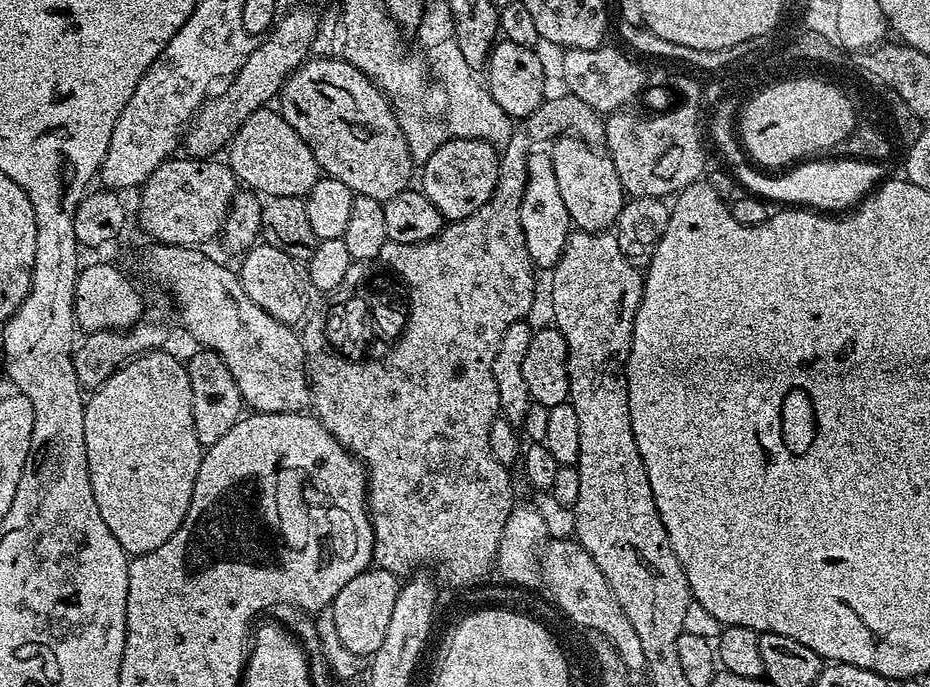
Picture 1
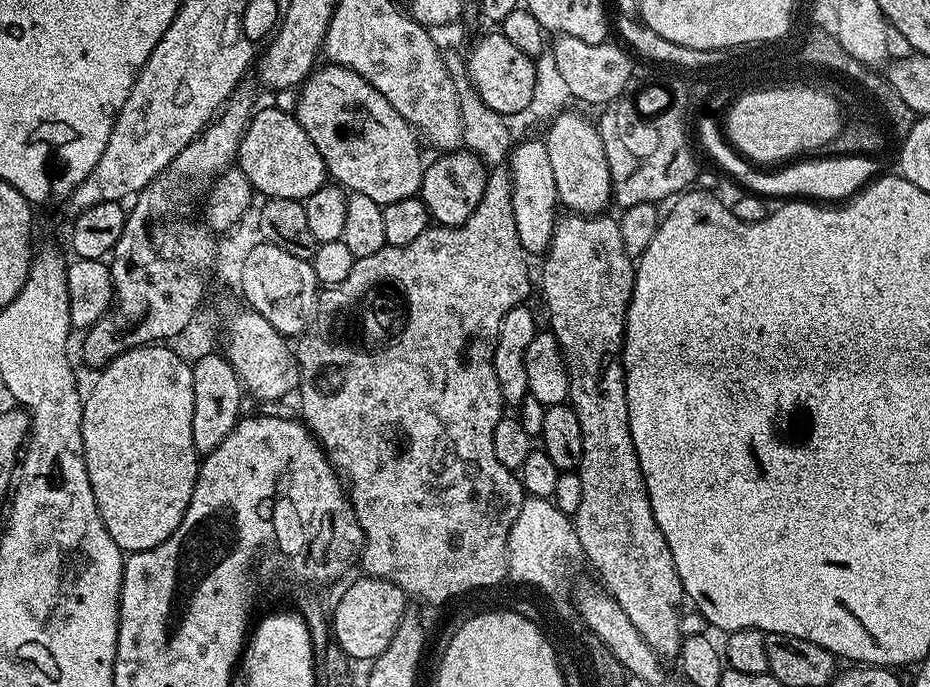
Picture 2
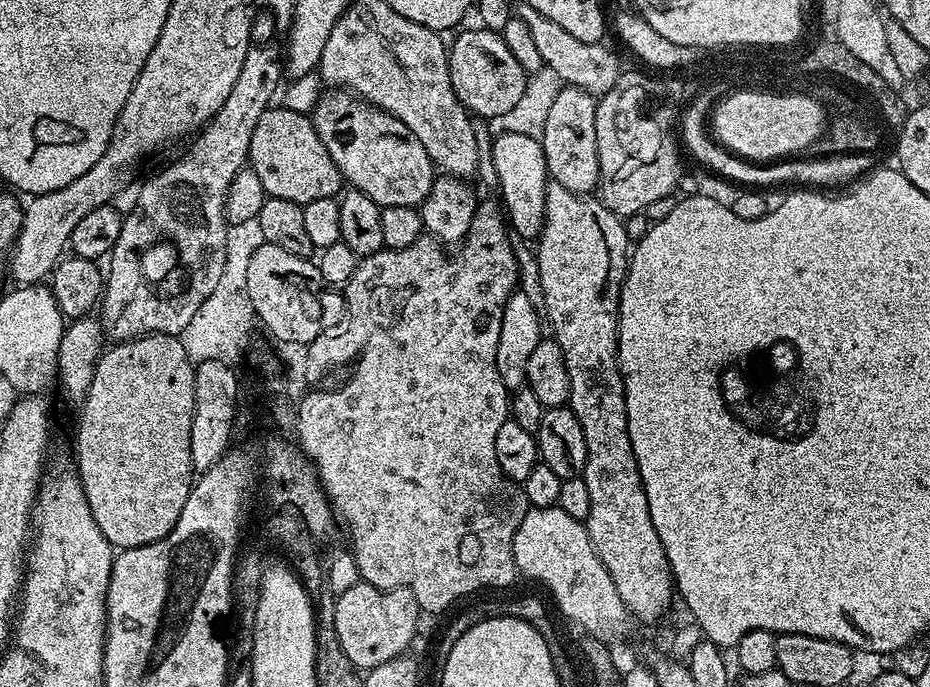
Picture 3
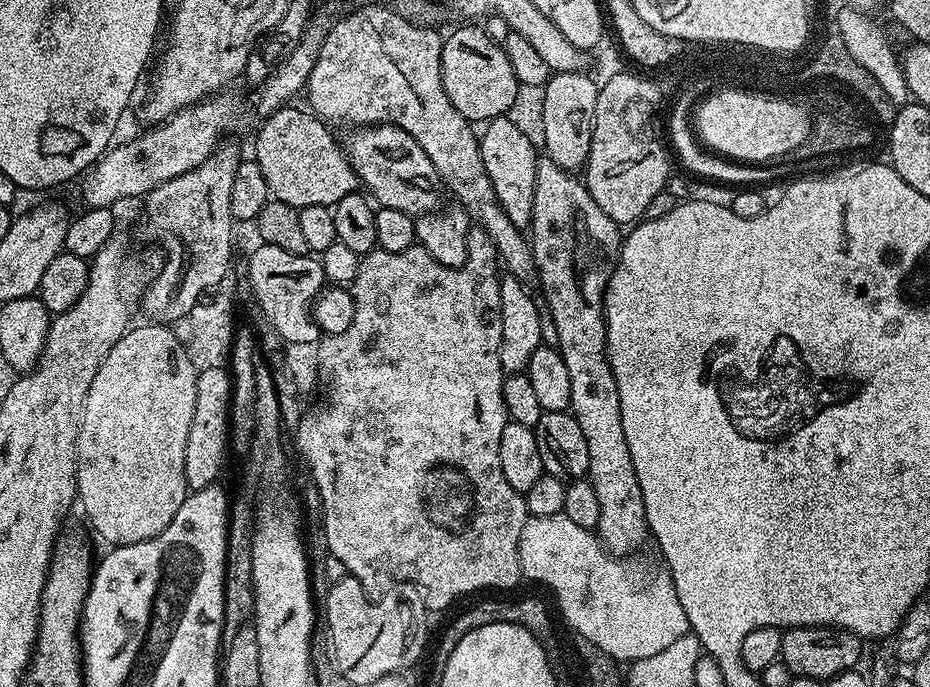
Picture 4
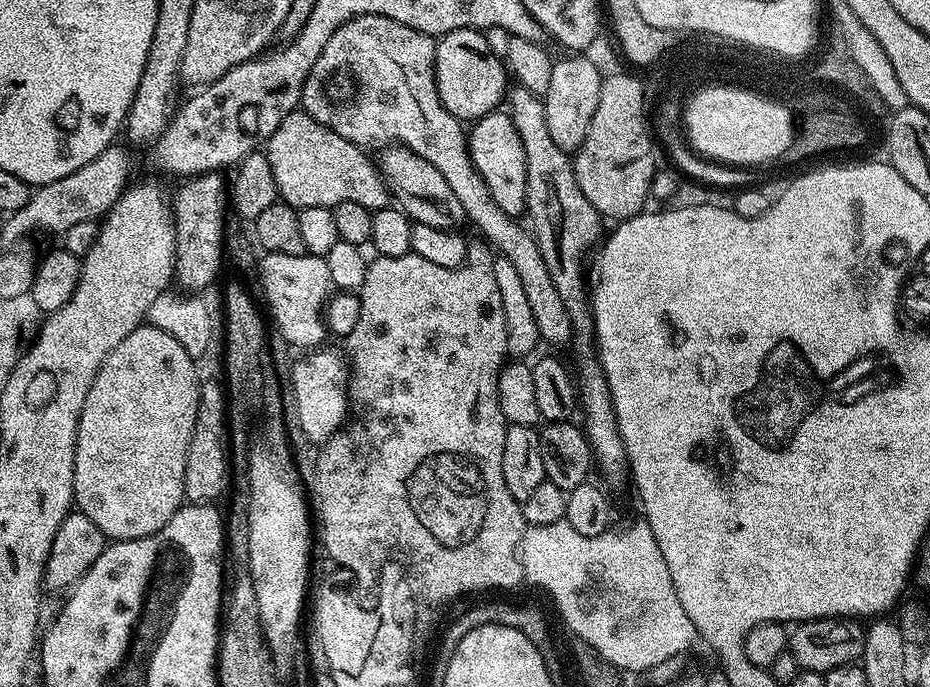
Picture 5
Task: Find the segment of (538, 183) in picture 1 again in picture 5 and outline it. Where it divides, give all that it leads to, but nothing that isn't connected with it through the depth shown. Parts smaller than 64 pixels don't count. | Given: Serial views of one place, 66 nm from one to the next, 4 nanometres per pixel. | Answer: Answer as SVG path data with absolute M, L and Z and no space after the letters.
M497 110L486 114L471 125L468 137L468 157L478 174L484 179L490 198L500 209L513 218L525 215L528 195L526 194L526 154L522 150L522 138L507 111Z

